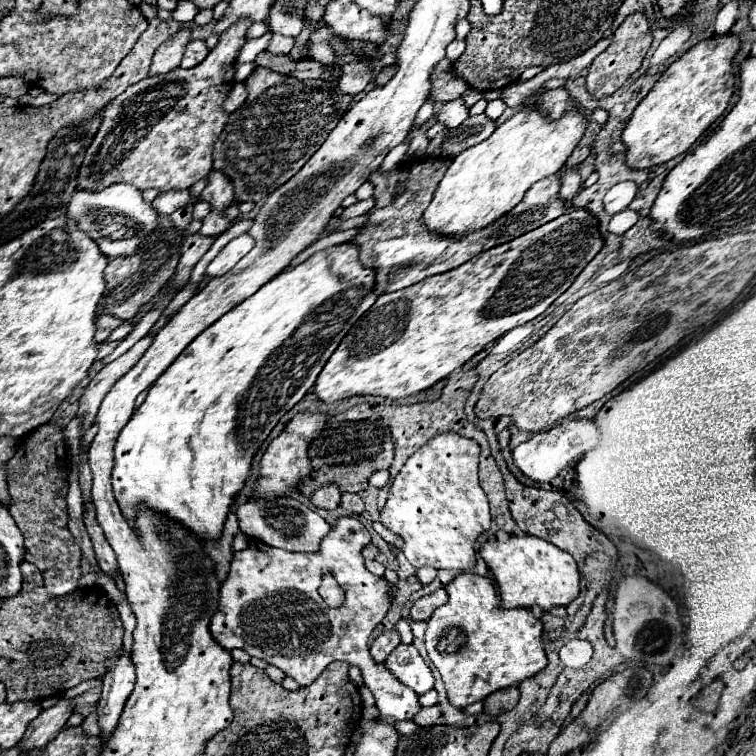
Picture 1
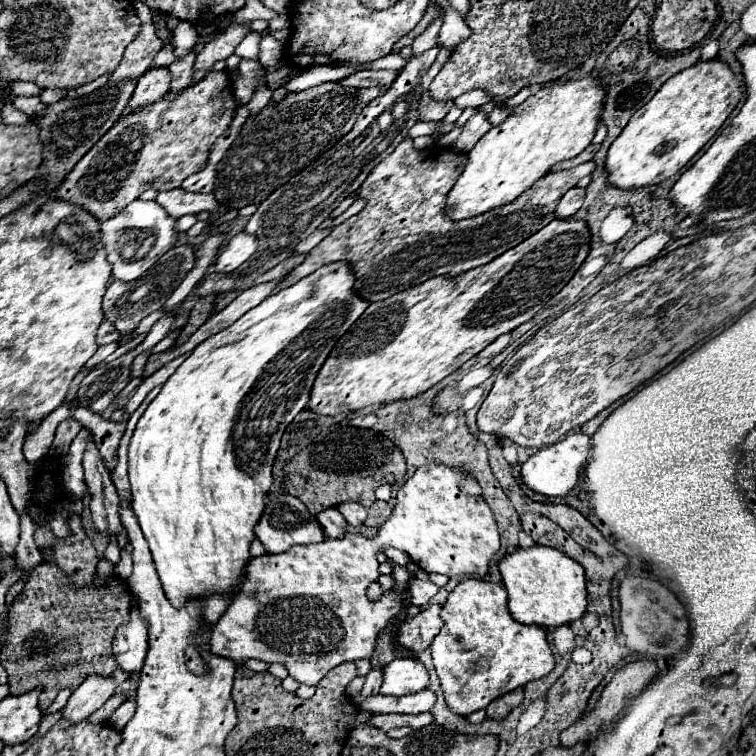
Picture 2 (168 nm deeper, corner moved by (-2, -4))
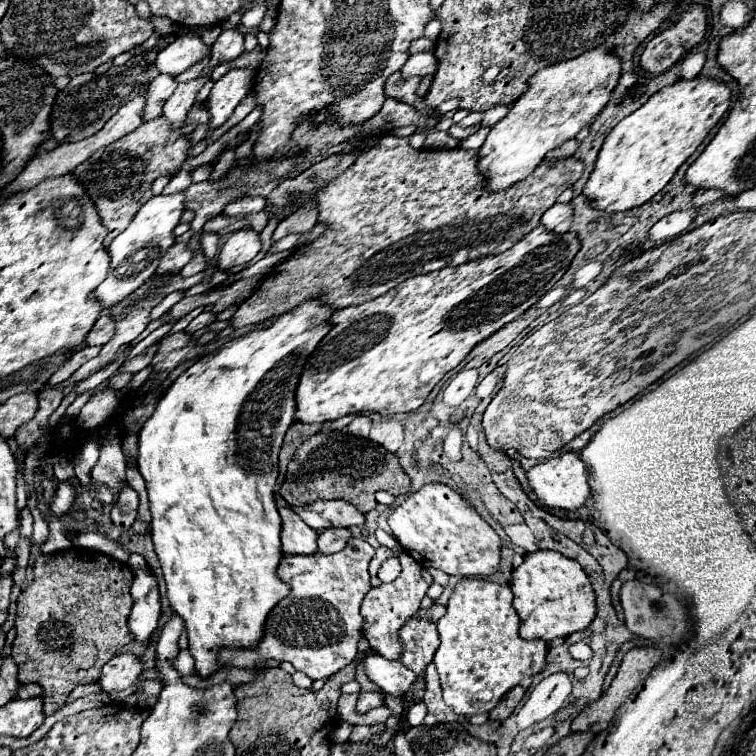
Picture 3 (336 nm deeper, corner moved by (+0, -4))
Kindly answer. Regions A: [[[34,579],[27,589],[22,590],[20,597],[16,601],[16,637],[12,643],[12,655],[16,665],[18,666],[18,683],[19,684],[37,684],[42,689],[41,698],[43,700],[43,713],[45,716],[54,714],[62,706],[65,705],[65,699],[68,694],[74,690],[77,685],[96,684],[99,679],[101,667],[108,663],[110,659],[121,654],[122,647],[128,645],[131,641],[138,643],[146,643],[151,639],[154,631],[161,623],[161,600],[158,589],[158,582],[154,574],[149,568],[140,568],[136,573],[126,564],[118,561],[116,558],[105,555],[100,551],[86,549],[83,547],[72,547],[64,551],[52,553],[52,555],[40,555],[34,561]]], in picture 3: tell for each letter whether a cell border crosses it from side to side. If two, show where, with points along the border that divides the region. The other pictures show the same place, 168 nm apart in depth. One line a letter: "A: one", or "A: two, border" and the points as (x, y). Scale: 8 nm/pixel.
A: two, border (135, 573), (129, 589), (132, 605), (125, 622), (128, 633), (133, 640)

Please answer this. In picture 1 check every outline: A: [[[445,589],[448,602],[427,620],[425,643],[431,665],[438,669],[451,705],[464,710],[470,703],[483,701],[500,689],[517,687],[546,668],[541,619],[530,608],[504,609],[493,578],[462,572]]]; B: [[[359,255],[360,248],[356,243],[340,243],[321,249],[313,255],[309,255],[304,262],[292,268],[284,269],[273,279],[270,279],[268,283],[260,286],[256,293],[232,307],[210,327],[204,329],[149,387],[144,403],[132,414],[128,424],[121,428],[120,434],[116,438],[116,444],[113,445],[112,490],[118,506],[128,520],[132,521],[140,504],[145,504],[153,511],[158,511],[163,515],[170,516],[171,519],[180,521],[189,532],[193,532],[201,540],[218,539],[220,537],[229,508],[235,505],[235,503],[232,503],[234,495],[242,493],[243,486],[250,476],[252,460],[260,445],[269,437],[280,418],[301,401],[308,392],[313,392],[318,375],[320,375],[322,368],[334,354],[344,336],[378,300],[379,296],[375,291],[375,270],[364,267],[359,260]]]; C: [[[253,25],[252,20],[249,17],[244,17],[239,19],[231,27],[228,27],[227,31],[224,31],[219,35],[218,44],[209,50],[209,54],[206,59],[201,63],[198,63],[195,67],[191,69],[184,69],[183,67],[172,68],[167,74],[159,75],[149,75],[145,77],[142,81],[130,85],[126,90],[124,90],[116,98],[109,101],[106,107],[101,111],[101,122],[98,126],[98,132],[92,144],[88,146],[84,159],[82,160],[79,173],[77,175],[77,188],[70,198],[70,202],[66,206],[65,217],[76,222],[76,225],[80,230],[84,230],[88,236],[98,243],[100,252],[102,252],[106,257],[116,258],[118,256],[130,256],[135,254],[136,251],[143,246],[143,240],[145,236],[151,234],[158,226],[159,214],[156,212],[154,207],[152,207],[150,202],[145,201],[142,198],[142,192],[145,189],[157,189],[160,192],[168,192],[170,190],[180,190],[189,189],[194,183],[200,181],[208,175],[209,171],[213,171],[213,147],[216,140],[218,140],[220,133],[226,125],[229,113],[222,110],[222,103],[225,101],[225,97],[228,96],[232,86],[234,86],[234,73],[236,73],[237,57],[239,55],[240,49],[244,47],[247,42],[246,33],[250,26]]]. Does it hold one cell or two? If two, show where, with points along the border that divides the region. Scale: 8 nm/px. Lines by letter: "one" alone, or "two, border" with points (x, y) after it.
A: one
B: one
C: two, border (77, 188), (103, 189), (112, 183), (121, 182), (131, 184), (141, 192)

